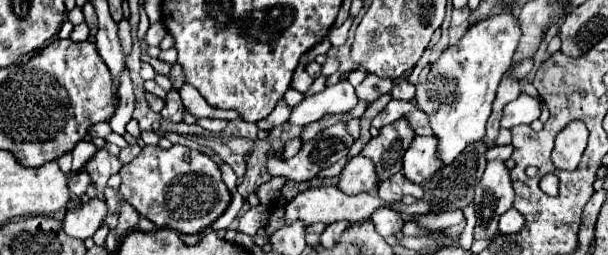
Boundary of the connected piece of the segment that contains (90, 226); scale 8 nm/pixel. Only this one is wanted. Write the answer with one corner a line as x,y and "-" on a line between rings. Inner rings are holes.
95,197
89,203
81,203
79,207
67,211
63,219
63,229
71,237
87,239
93,237
95,231
103,225
105,215
107,215
107,203

